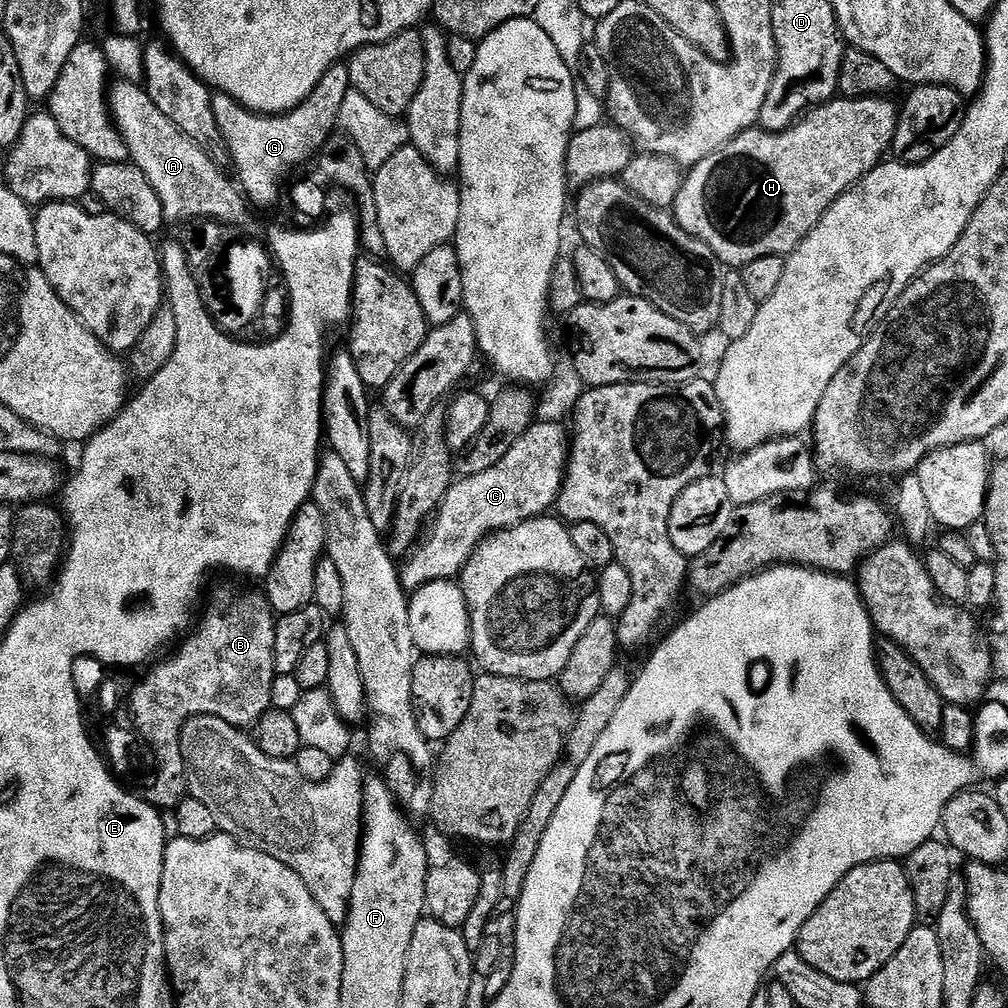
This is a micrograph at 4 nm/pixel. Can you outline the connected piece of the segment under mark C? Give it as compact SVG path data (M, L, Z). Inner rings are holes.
M535 421L500 461L478 474L459 477L452 484L433 517L428 538L413 551L415 554L407 564L399 565L400 584L405 591L416 591L430 581L459 577L485 537L543 516L557 505L571 451L571 435L566 426L562 422Z

